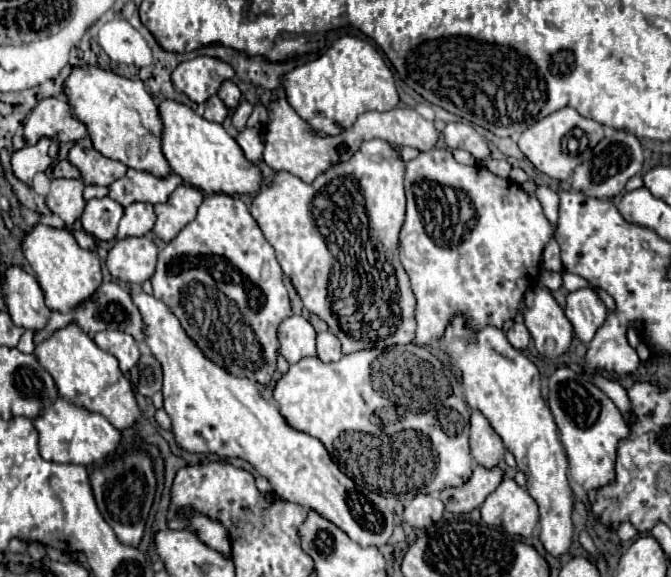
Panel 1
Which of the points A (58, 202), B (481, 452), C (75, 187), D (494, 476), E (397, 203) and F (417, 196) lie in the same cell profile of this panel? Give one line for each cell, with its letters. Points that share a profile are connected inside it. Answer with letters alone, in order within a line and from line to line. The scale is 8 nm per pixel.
A C
B
D
E
F

